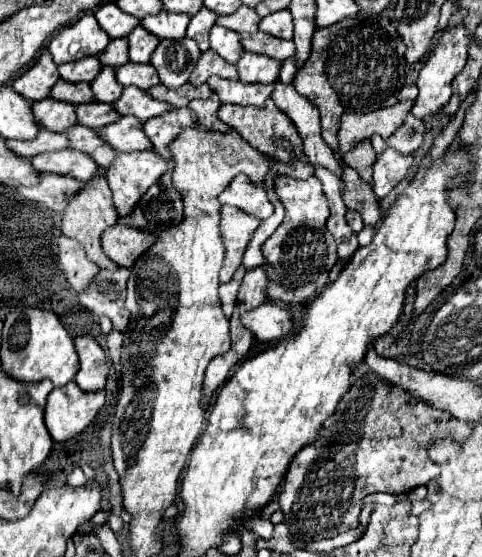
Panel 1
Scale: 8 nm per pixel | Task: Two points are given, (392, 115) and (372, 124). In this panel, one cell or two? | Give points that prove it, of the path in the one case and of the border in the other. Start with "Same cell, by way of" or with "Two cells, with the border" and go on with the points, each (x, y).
Same cell, by way of (385, 127)

